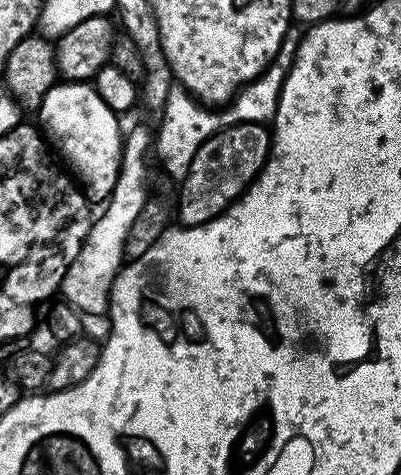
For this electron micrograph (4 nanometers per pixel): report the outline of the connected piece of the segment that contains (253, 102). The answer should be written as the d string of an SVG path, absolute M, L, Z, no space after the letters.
M292 37L285 38L284 42L280 44L278 53L271 56L270 62L261 70L260 74L221 110L225 110L221 115L216 112L219 110L209 109L207 106L201 105L187 90L169 90L162 103L164 116L160 119L160 128L157 129L156 133L154 131L154 151L156 149L157 153L160 154L161 161L164 162L165 173L176 181L185 179L188 176L190 161L194 157L194 153L209 137L216 134L225 125L237 123L267 124L276 114L276 101L280 96L280 86L283 85L288 68L291 67L293 59L296 58L297 46L295 38L293 40Z

